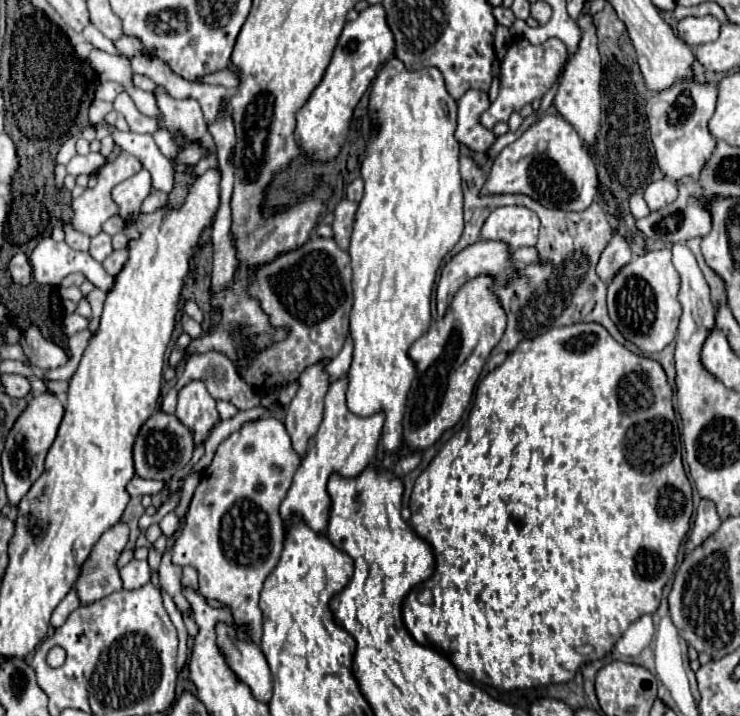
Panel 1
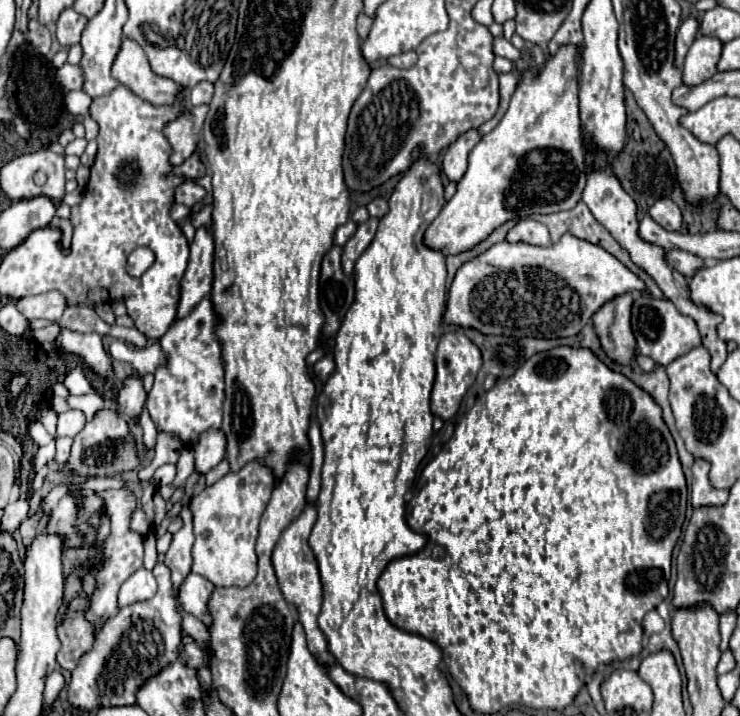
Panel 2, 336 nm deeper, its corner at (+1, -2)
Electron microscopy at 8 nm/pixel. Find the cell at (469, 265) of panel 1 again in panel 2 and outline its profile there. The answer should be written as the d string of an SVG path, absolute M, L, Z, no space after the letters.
M565 233L559 243L551 247L535 247L527 243L495 243L483 255L467 261L455 275L447 309L443 315L445 323L471 327L483 335L505 335L505 337L535 337L535 339L559 339L577 335L601 305L617 295L631 291L647 291L645 283L631 273L617 257L607 253L603 247L583 241L571 233Z

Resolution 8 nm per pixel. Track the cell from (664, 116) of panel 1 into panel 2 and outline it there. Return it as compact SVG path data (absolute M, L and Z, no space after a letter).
M697 35L697 39L693 41L685 57L683 83L693 87L695 83L703 83L703 79L709 79L711 75L715 75L721 49L723 49L723 43L717 37Z

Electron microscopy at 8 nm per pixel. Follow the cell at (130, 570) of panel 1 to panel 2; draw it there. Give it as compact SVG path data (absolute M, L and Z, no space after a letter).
M137 569L119 589L119 607L151 599L157 591L157 581L151 571Z

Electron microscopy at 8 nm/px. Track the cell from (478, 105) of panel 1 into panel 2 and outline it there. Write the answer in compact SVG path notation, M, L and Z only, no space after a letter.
M471 129L467 133L463 133L453 145L449 145L445 157L443 157L443 173L447 175L449 181L459 181L465 171L467 171L467 155L471 151L471 147L475 147L475 143L479 143L481 135Z

